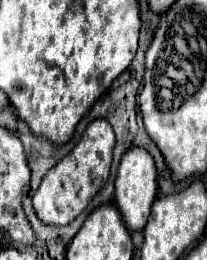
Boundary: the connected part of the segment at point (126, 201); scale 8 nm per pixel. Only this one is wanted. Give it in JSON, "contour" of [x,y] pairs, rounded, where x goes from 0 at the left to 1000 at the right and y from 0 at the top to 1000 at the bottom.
{"contour":[[[623,569],[565,646],[556,685],[556,792],[614,869],[614,885],[691,885],[729,823],[729,785],[758,762],[758,662],[739,608],[691,569]]]}

